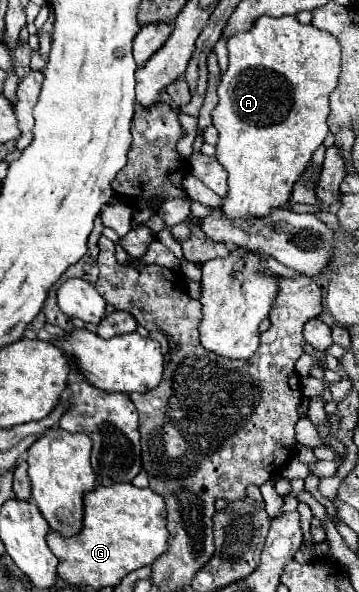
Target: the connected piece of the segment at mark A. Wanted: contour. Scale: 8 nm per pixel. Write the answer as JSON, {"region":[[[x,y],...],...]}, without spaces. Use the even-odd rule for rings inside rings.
{"region":[[[261,16],[247,32],[233,34],[227,50],[229,66],[221,76],[219,104],[211,114],[213,126],[219,130],[217,160],[229,174],[229,194],[221,208],[233,220],[267,216],[271,208],[289,202],[293,184],[329,134],[329,96],[339,84],[341,44],[333,34],[313,28],[313,24],[301,24],[297,16]]]}

